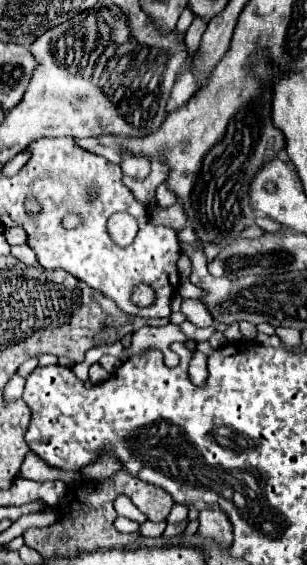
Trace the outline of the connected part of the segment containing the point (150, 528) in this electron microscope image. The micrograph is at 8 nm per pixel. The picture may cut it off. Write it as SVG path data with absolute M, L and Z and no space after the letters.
M143 522L141 526L139 526L139 534L141 536L147 536L147 538L157 538L157 536L161 536L163 534L163 530L165 530L165 526L167 526L167 522Z

